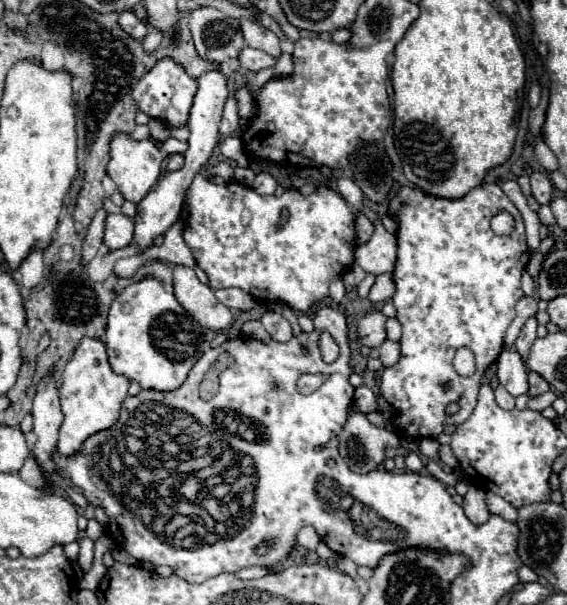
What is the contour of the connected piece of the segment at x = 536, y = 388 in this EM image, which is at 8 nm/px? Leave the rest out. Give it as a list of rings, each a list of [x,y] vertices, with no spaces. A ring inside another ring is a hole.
[[[529,371],[529,395],[541,395],[541,393],[547,393],[549,389],[551,389],[549,383],[545,383],[541,375],[537,375],[535,371]]]

